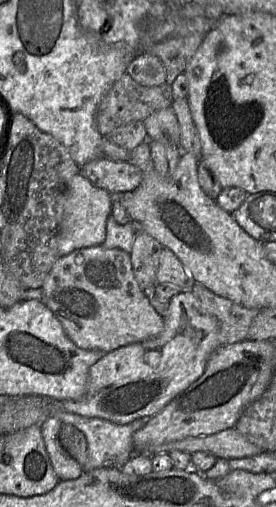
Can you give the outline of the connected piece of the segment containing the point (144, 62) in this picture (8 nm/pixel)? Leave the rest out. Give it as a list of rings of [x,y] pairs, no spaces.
[[[140,52],[128,64],[126,73],[142,86],[159,86],[166,82],[163,62],[150,52]]]

